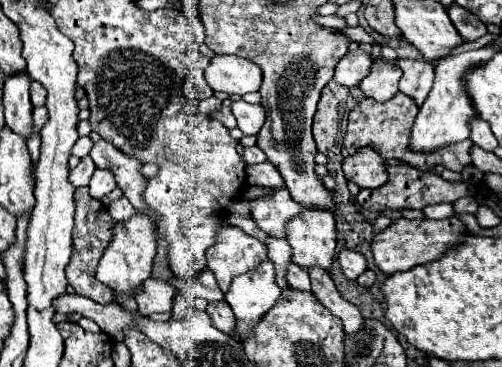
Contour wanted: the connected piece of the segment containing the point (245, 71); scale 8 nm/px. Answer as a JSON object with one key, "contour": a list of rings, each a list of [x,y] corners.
{"contour":[[[213,56],[205,68],[205,80],[215,92],[247,94],[261,86],[261,68],[241,56]]]}

